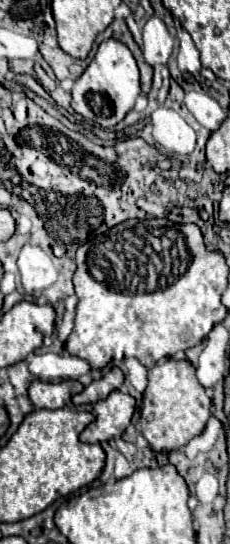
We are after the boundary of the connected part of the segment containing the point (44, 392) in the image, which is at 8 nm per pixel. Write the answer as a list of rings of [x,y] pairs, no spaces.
[[[35,379],[29,387],[29,399],[37,409],[61,409],[71,399],[71,385],[73,395],[83,389],[79,381],[59,381],[59,383],[45,383]]]

